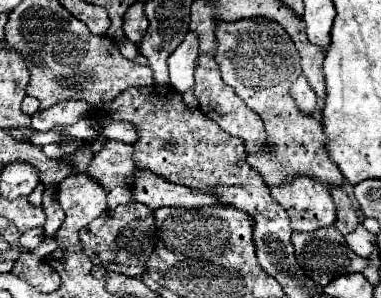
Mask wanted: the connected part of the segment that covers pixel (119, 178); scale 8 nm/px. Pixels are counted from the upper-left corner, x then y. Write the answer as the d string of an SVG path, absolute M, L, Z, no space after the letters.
M107 139L101 151L95 153L87 167L87 175L97 179L107 191L107 205L115 209L117 205L131 203L131 175L135 175L137 165L131 159L133 145L117 143Z

